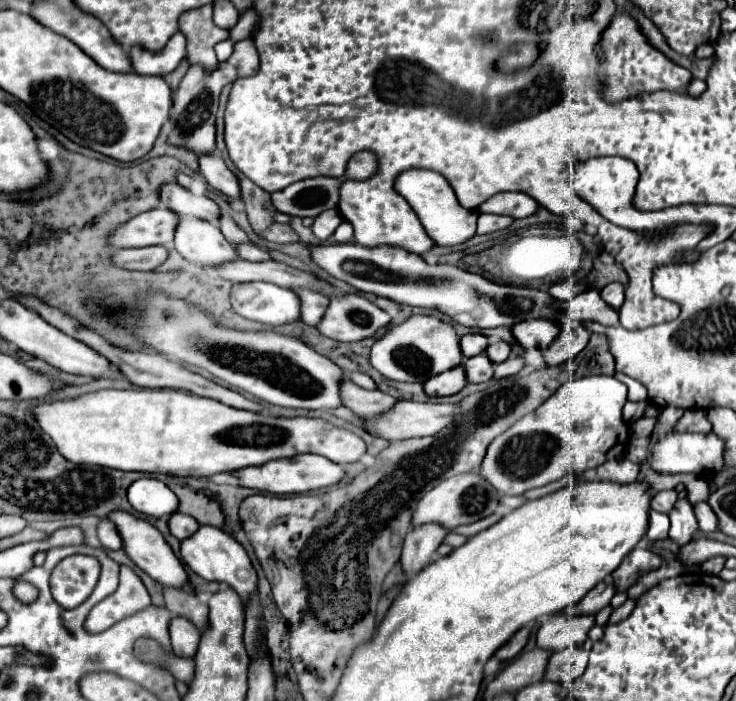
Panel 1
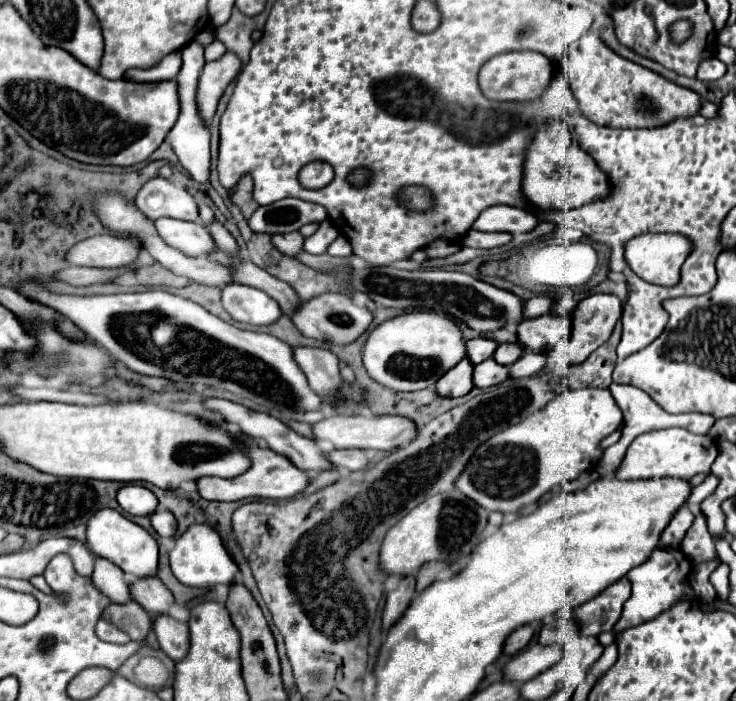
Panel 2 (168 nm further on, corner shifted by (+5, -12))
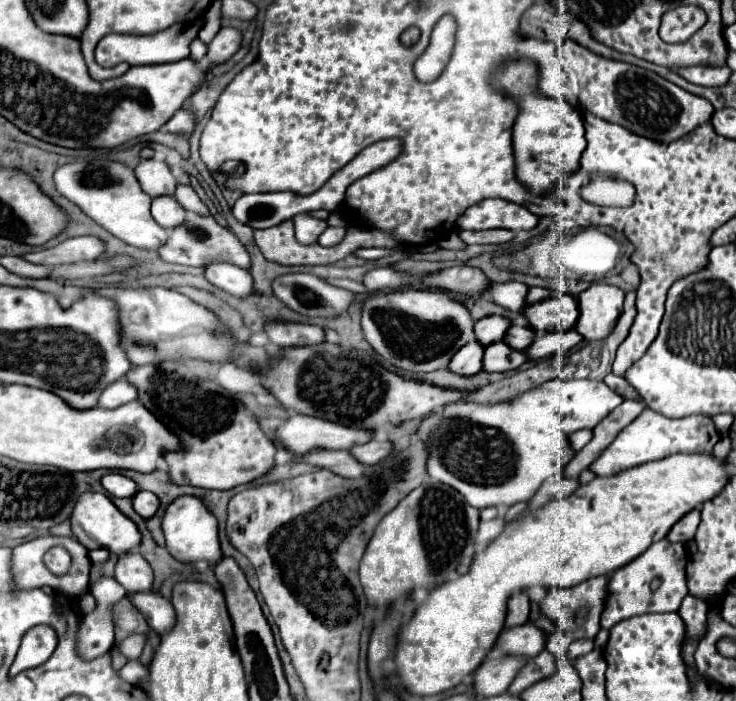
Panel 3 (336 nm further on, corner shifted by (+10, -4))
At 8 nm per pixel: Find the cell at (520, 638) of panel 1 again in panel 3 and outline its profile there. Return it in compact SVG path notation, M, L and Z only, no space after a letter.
M516 592L516 596L510 596L508 600L508 616L506 616L506 628L520 626L528 622L528 612L530 612L530 600L526 592Z

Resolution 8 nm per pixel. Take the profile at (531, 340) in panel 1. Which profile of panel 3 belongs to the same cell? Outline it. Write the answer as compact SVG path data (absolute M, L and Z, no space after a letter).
M558 294L526 306L524 314L530 320L530 328L536 332L566 332L574 328L578 320L578 300L572 294Z

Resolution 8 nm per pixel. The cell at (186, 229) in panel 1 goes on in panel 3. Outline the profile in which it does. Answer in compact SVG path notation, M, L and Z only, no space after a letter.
M174 196L152 198L152 218L166 230L178 226L186 218L186 210L174 200Z

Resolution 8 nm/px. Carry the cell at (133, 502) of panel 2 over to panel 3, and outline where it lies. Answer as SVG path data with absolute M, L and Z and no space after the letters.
M106 474L106 476L102 476L100 482L102 482L104 490L116 498L132 498L138 490L136 484L122 474Z

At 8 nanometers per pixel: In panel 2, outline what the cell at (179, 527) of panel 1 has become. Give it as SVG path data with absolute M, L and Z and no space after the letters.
M167 510L163 512L155 512L151 516L151 524L155 528L155 532L161 536L161 538L171 538L177 530L177 522L175 522L175 516Z

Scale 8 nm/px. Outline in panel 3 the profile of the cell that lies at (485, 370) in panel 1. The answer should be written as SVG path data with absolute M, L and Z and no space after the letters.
M506 342L490 344L484 352L484 370L486 372L506 372L516 370L524 362L528 362L528 356L524 350L514 350Z

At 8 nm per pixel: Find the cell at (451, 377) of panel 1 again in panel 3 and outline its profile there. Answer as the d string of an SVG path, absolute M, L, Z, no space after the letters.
M472 340L456 352L456 356L452 358L448 368L456 374L472 376L472 374L482 370L482 352L484 352L482 344L478 344L478 340Z

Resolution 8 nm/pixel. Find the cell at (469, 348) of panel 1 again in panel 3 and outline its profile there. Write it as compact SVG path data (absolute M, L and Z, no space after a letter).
M486 316L486 318L480 318L474 326L474 332L476 332L476 338L482 346L490 346L494 342L500 342L504 340L508 328L512 326L512 322L506 318L506 316Z

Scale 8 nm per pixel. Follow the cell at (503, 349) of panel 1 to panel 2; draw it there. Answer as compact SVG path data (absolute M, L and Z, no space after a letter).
M499 344L493 358L497 364L507 364L511 366L521 354L521 346L519 344Z

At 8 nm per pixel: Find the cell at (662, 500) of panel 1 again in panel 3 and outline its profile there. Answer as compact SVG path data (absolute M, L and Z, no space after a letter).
M700 508L688 512L678 524L674 524L674 528L666 536L666 540L670 540L670 542L688 542L696 536L698 524L700 524Z

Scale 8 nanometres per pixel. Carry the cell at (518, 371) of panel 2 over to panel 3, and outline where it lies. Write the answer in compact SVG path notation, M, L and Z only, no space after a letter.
M576 330L570 332L544 332L538 334L534 344L526 350L530 360L540 360L554 356L556 352L568 352L572 346L576 346L582 340L582 336Z

